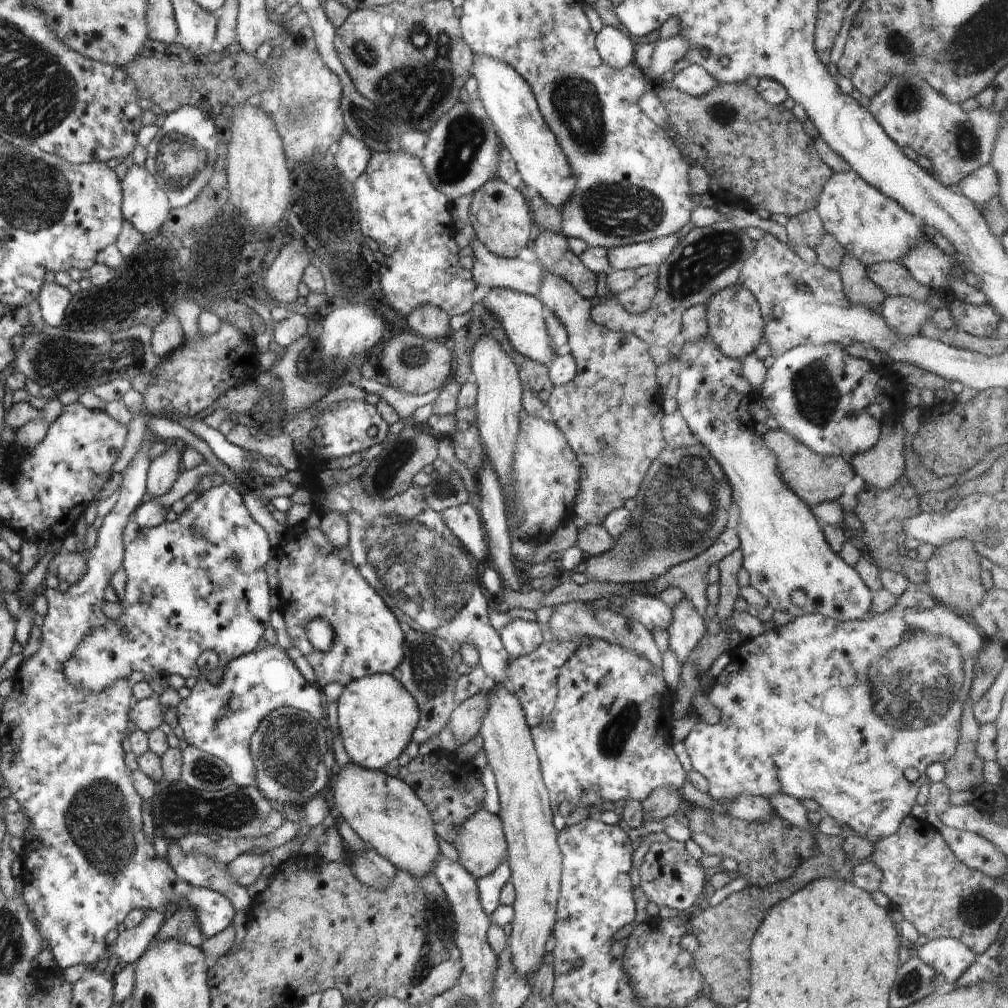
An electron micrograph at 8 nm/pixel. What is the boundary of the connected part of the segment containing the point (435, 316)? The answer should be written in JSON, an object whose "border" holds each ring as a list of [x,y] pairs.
{"border":[[[432,305],[418,306],[411,311],[407,318],[409,330],[421,337],[444,342],[450,341],[452,329],[449,325],[451,318],[438,307]]]}

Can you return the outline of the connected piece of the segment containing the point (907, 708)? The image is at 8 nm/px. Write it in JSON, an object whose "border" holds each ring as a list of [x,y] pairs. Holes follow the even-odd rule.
{"border":[[[940,603],[930,610],[904,609],[894,606],[885,613],[877,614],[871,620],[837,621],[819,614],[807,614],[796,617],[783,626],[775,626],[751,640],[741,641],[731,647],[728,653],[731,662],[722,670],[710,687],[709,699],[720,711],[720,719],[713,725],[704,723],[701,716],[698,724],[692,727],[683,740],[692,770],[703,774],[709,782],[709,796],[717,805],[729,801],[740,793],[768,798],[775,792],[782,791],[802,802],[805,798],[816,800],[821,806],[821,813],[832,816],[837,822],[847,824],[858,835],[870,838],[884,838],[894,834],[902,819],[910,815],[916,805],[918,790],[928,777],[926,768],[934,762],[946,762],[954,752],[959,737],[960,719],[963,704],[969,696],[974,678],[974,667],[979,650],[987,640],[970,618],[957,615],[954,610]],[[906,768],[914,768],[918,779],[908,781],[904,775]]]}

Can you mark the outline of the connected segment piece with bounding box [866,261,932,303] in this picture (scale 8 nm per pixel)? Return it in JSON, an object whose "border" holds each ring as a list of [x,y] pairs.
{"border":[[[902,262],[874,263],[866,268],[870,280],[874,281],[888,297],[913,298],[921,303],[928,303],[932,296],[932,289],[920,284]]]}

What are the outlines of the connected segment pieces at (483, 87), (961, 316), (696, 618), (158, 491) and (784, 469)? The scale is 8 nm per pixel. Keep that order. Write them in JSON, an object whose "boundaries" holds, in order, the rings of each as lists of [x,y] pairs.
{"boundaries":[[[[484,54],[473,55],[471,74],[477,80],[477,96],[480,97],[502,146],[512,155],[521,180],[528,186],[528,192],[540,195],[548,204],[562,212],[573,197],[575,176],[554,133],[542,116],[532,89],[511,66]]],[[[953,298],[948,304],[955,326],[975,337],[990,337],[997,330],[1001,316],[990,305],[977,306]]],[[[686,597],[677,600],[678,604],[672,608],[673,619],[671,625],[667,629],[669,634],[669,648],[671,648],[683,663],[690,651],[698,644],[700,637],[707,632],[707,622],[698,614],[698,611],[693,607],[693,604]]],[[[167,441],[167,450],[152,460],[147,472],[146,490],[153,498],[164,496],[170,492],[174,482],[183,471],[181,454],[184,447],[178,441]]],[[[780,428],[770,429],[763,439],[769,450],[778,457],[778,470],[782,478],[810,508],[824,501],[837,501],[843,494],[844,485],[855,474],[844,457],[818,454]]]]}

